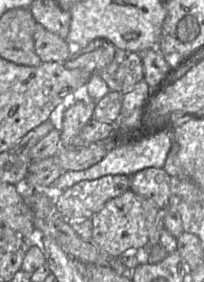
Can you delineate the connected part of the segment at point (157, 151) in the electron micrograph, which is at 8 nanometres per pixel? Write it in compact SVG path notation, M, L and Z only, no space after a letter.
M161 132L157 135L144 138L137 142L111 145L105 157L92 167L81 171L63 171L62 175L57 178L43 192L50 192L54 197L58 192L72 187L81 181L95 180L107 175L127 175L132 176L146 168L163 168L167 155L172 146L172 136L169 133Z

